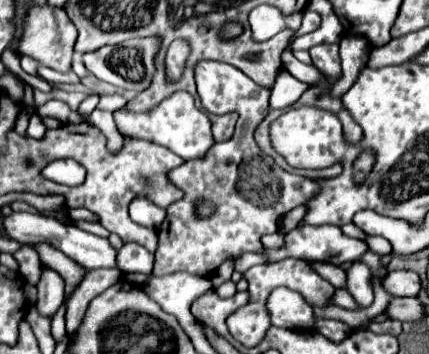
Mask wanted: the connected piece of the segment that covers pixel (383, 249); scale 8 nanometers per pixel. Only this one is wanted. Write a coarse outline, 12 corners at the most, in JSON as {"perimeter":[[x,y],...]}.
{"perimeter":[[368,237],[368,247],[378,255],[392,253],[382,237]]}

